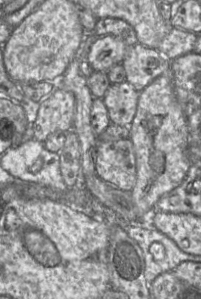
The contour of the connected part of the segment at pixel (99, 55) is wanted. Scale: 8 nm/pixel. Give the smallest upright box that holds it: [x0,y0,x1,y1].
[87,35,129,72]

